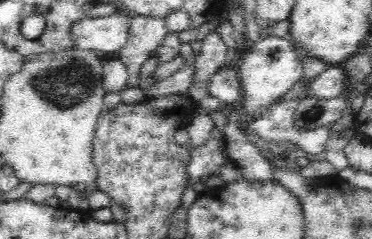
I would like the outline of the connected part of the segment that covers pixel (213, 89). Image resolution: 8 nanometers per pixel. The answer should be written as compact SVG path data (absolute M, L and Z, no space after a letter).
M223 65L217 73L208 77L206 85L207 94L216 97L226 108L235 105L235 101L242 96L235 66Z

